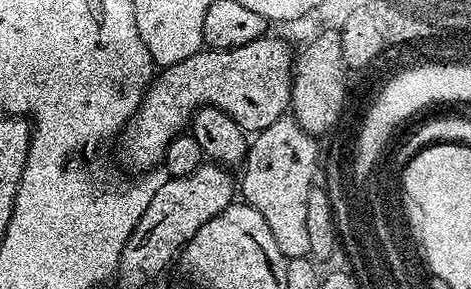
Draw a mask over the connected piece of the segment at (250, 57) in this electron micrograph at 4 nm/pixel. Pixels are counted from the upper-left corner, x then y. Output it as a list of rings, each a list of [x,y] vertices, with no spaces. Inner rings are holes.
[[[267,34],[248,42],[244,46],[235,48],[220,48],[217,50],[203,50],[192,54],[192,58],[184,58],[184,62],[165,65],[157,73],[156,79],[151,83],[142,104],[134,117],[127,122],[120,133],[122,140],[122,156],[131,164],[134,170],[154,170],[164,161],[166,147],[177,136],[187,131],[188,125],[193,121],[195,112],[207,106],[224,110],[242,127],[247,134],[263,132],[272,122],[283,119],[287,115],[292,94],[292,78],[294,77],[295,53],[278,36]]]

